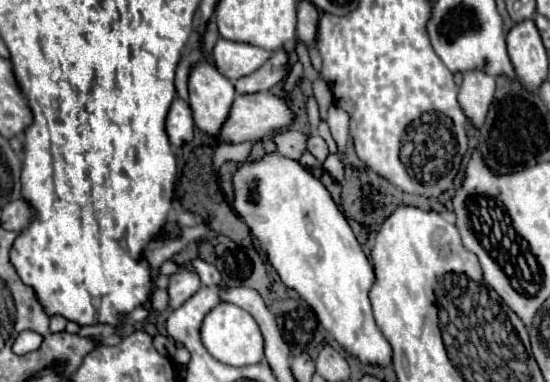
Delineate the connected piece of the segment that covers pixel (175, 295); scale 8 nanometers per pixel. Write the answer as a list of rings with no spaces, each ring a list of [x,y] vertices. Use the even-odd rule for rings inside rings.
[[[185,269],[185,271],[179,271],[179,273],[171,275],[171,281],[169,281],[169,297],[171,297],[169,309],[177,309],[177,305],[185,303],[199,287],[201,287],[199,275],[195,271]]]

